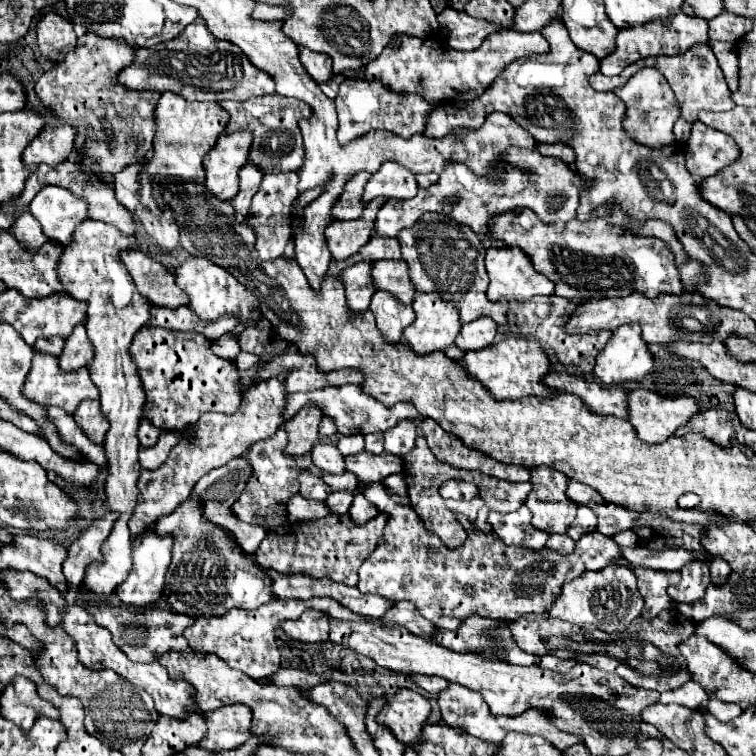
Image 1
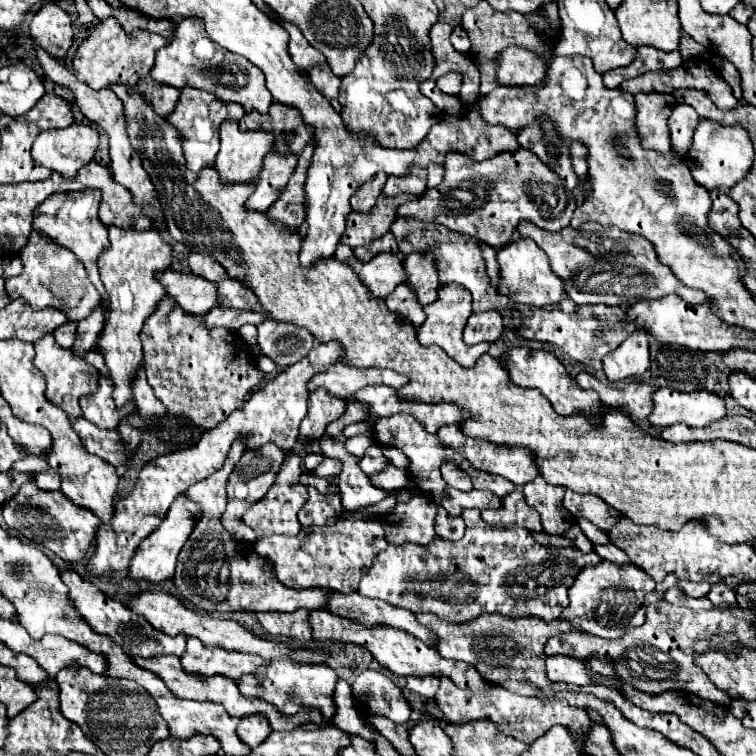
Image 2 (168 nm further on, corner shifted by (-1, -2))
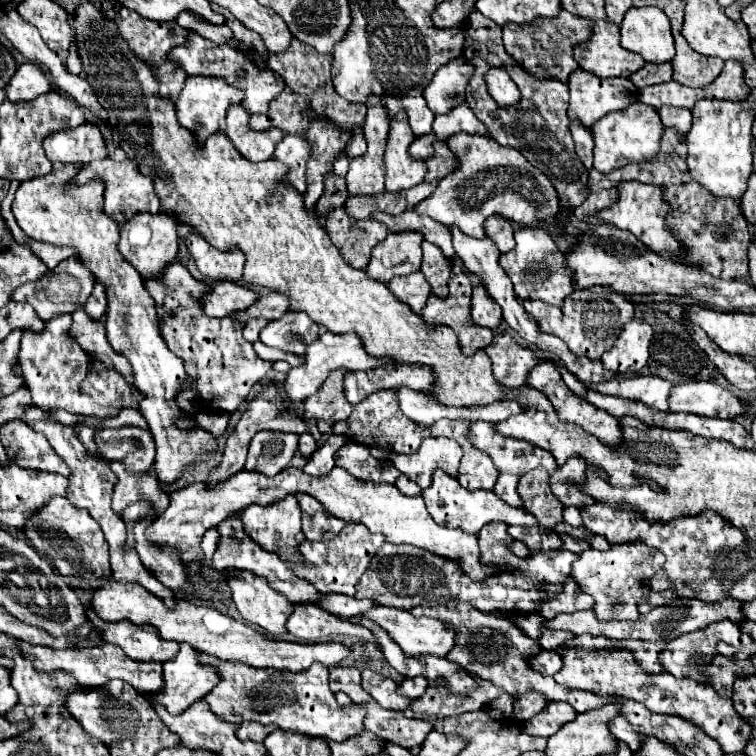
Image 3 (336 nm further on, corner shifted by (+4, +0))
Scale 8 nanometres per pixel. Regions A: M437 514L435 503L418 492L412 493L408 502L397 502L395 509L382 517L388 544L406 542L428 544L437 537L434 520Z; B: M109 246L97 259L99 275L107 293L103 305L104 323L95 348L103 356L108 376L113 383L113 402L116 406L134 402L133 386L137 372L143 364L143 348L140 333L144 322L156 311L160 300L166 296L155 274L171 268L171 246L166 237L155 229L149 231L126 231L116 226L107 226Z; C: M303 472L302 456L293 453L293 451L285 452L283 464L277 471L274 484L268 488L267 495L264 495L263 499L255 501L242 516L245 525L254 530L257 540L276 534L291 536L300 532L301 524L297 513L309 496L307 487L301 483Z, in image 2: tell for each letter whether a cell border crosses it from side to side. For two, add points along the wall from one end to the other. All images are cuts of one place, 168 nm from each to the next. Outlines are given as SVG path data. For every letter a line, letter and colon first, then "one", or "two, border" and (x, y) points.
A: one
B: one
C: one

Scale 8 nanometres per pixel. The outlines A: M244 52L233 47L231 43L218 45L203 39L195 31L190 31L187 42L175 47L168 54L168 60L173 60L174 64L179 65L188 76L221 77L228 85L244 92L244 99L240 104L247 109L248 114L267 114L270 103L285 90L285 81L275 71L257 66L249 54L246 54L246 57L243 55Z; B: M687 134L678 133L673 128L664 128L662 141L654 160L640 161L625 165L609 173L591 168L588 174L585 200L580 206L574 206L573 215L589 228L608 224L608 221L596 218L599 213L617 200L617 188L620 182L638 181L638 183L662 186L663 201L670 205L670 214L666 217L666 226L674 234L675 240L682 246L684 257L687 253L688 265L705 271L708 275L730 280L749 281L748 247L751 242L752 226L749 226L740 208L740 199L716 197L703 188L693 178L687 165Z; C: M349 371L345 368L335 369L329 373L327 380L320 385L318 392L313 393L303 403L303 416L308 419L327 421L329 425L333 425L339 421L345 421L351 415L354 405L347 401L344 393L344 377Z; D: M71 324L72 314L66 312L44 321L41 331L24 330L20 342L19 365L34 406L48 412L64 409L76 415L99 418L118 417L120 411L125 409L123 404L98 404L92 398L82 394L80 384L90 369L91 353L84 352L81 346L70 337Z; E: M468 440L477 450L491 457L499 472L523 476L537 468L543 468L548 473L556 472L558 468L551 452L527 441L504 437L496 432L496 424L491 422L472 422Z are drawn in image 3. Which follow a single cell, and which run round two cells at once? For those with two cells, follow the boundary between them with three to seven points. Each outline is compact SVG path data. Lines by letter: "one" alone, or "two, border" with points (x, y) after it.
A: one
B: one
C: one
D: one
E: one

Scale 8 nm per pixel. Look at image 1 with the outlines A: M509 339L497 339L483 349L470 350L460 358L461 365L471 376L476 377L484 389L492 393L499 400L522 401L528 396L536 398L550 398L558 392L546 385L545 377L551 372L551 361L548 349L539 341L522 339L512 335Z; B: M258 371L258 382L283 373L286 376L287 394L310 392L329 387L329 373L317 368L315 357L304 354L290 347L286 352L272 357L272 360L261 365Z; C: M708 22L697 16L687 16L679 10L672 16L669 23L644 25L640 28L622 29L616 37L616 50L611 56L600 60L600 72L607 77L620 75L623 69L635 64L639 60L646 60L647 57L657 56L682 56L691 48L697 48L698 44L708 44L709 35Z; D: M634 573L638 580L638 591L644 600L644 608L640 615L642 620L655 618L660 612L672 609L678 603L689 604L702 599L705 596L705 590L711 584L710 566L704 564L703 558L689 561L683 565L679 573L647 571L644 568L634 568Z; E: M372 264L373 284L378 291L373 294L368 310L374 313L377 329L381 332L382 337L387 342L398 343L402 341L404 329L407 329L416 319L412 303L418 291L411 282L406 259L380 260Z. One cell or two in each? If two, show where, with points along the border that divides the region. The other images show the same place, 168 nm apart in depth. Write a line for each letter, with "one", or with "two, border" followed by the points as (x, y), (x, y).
A: one
B: one
C: one
D: two, border (679, 572), (680, 578), (667, 589), (668, 596), (675, 604)
E: two, border (378, 290), (385, 289), (400, 302), (411, 305)

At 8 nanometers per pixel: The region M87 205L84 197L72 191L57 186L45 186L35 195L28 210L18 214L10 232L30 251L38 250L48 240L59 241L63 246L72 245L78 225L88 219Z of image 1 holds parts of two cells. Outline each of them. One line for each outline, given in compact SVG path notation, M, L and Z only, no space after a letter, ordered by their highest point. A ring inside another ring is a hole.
M45 186L35 195L28 210L32 217L38 221L48 240L59 241L61 245L68 246L73 244L78 225L88 219L87 205L84 197L74 194L72 191L57 186Z
M30 210L18 214L13 226L10 230L15 237L20 239L20 242L30 251L36 251L44 242L48 241L48 237L44 235L38 221L32 217Z

